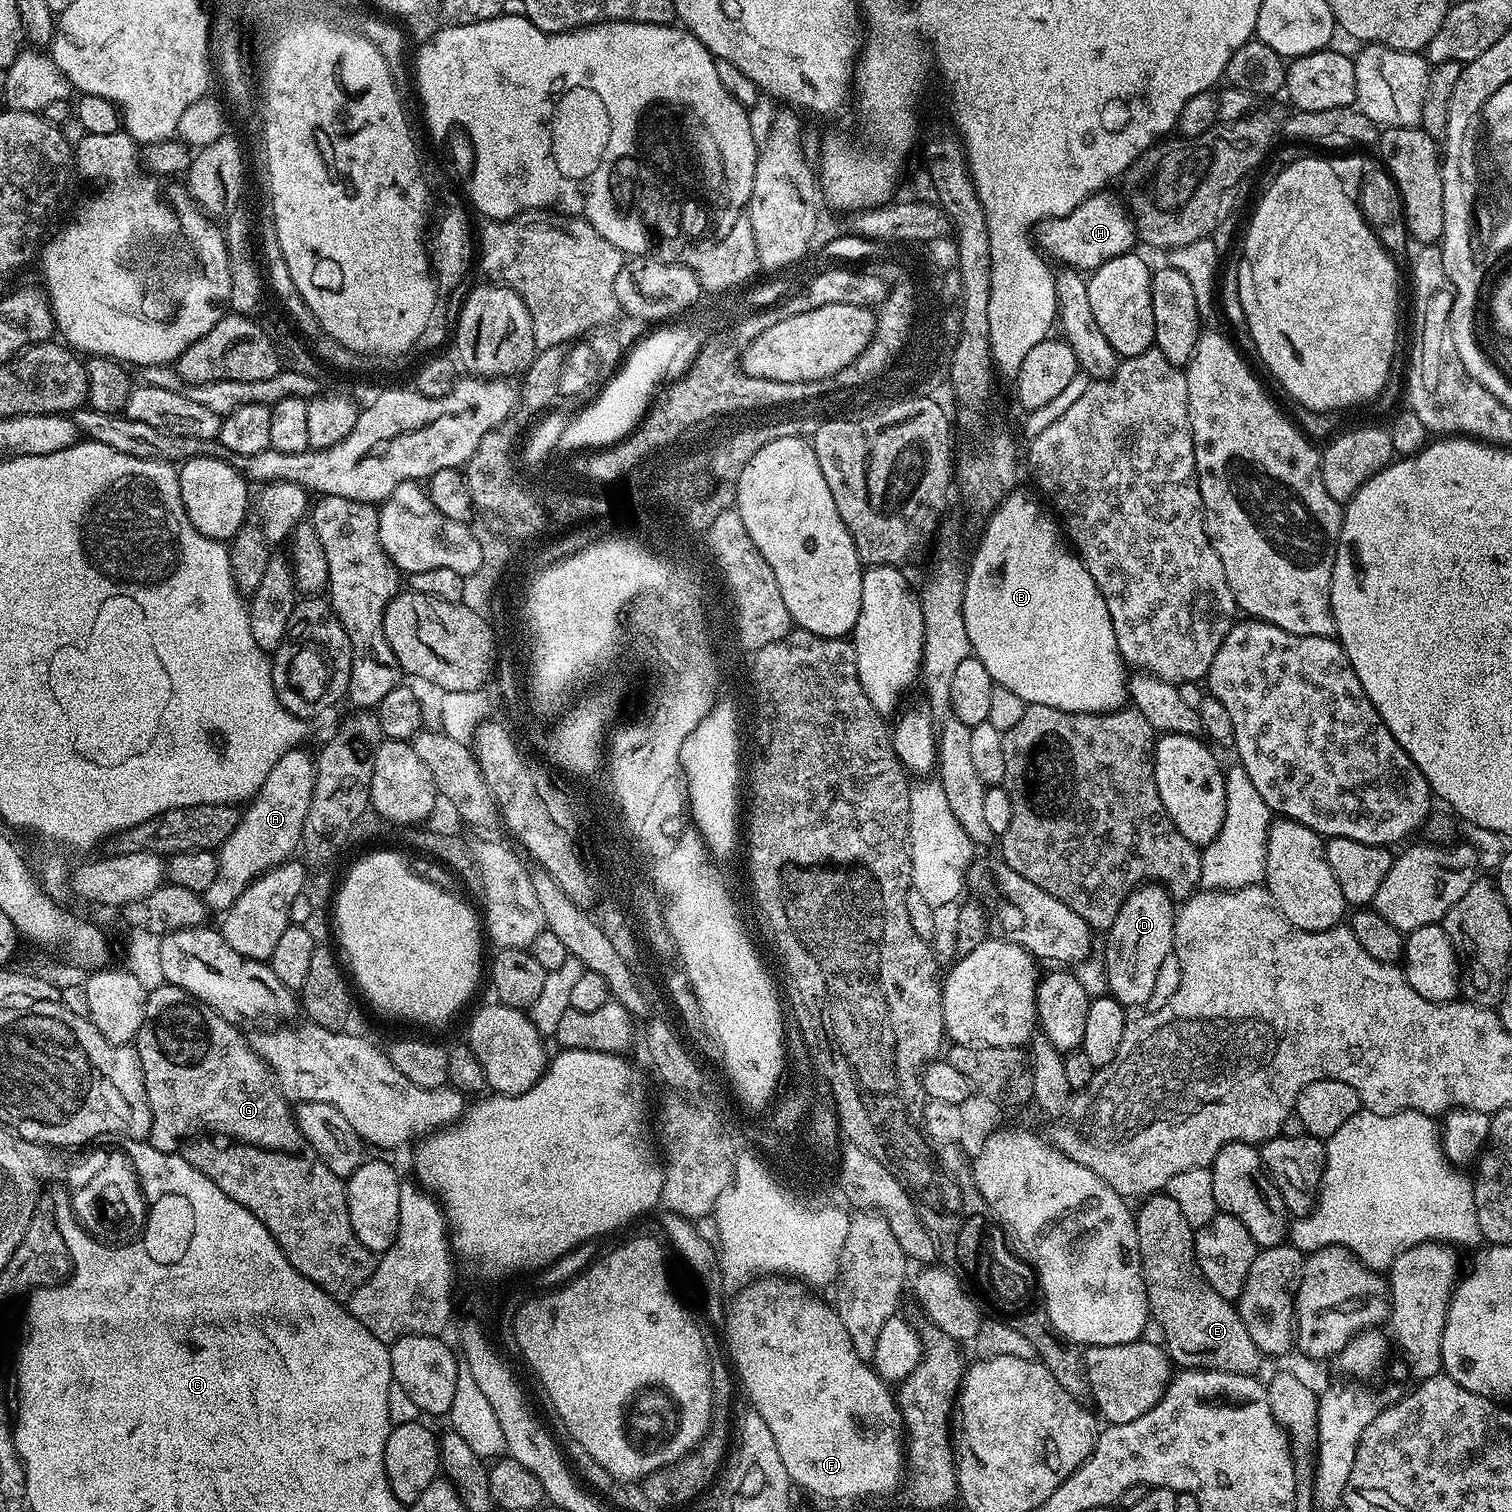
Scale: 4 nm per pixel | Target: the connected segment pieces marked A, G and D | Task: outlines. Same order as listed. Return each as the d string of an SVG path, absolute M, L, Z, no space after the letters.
M300 746L291 748L278 762L274 762L274 770L266 774L266 782L262 782L256 795L243 809L234 834L230 834L230 838L226 838L224 845L219 848L218 878L214 878L210 890L202 894L204 903L213 913L227 912L251 880L268 872L274 865L283 864L295 853L292 852L295 848L301 847L316 777L313 753L303 750Z
M167 982L149 991L142 1026L134 1047L146 1088L152 1125L146 1140L166 1154L186 1158L214 1186L238 1202L278 1242L282 1254L310 1282L337 1298L356 1293L372 1277L377 1257L354 1234L346 1206L347 1183L318 1158L296 1126L293 1105L276 1083L275 1075L259 1051L248 1045L241 1029L226 1022L213 1008L195 1000L186 990Z
M1147 883L1136 888L1124 900L1118 918L1106 930L1108 936L1104 940L1104 976L1108 979L1107 991L1125 1009L1132 1010L1147 1005L1150 994L1154 991L1154 982L1158 979L1158 970L1167 956L1173 955L1172 931L1174 930L1174 901L1163 887L1155 883Z

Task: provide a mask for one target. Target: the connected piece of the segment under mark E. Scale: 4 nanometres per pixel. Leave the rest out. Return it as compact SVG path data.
M1153 1194L1143 1201L1139 1209L1135 1209L1136 1233L1138 1234L1138 1246L1142 1258L1142 1270L1144 1271L1144 1285L1148 1295L1148 1311L1151 1319L1157 1322L1165 1330L1165 1342L1168 1359L1173 1365L1181 1369L1209 1368L1219 1372L1233 1372L1243 1376L1251 1376L1259 1373L1262 1354L1258 1346L1254 1346L1254 1338L1242 1322L1237 1305L1233 1301L1222 1298L1210 1282L1202 1274L1202 1270L1196 1261L1196 1234L1191 1224L1182 1214L1178 1202L1167 1194Z

